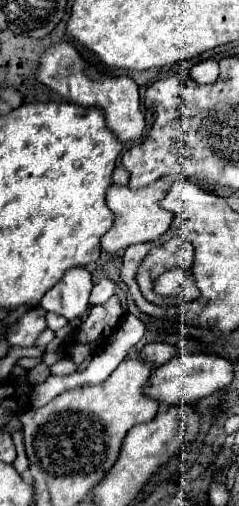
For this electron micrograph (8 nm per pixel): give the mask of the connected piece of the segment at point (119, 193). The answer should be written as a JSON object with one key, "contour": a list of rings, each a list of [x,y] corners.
{"contour":[[[180,175],[163,176],[161,180],[143,186],[143,188],[129,188],[129,186],[119,186],[119,184],[111,184],[107,190],[107,206],[109,210],[115,214],[115,222],[113,226],[101,236],[101,246],[107,252],[121,252],[131,244],[139,244],[139,242],[151,242],[155,238],[159,238],[161,234],[167,232],[167,228],[171,226],[171,218],[173,214],[165,208],[159,206],[157,200],[161,200],[167,190],[173,186],[173,182],[180,179]]]}

